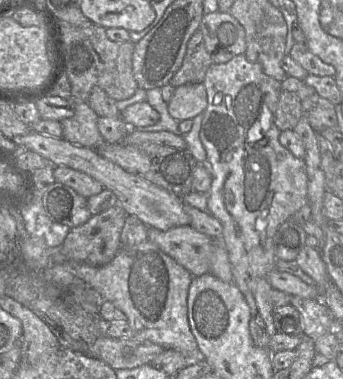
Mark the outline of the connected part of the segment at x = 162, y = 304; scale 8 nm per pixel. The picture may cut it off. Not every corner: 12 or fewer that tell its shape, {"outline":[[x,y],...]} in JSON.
{"outline":[[147,240],[73,275],[127,316],[133,339],[199,350],[193,276]]}

